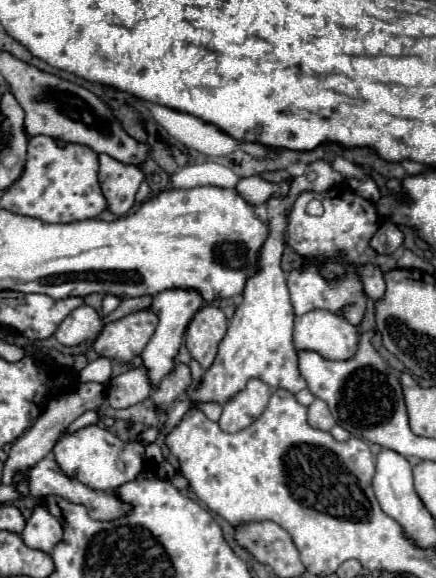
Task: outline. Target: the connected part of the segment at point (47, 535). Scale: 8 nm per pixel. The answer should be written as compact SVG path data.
M35 506L31 518L25 522L21 538L29 548L51 552L53 546L63 538L63 526L55 516L47 512L47 508Z

